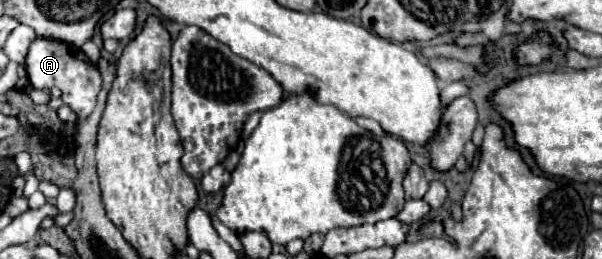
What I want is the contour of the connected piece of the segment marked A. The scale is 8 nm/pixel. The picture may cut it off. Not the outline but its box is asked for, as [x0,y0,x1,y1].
[26,38,102,118]

